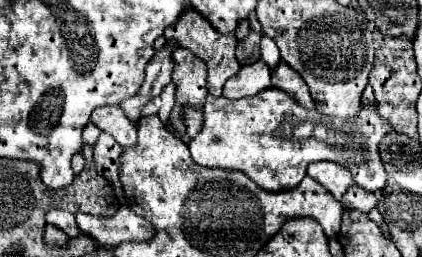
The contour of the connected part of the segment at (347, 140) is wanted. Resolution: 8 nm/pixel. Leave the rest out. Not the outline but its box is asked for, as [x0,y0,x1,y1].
[189,87,391,191]

